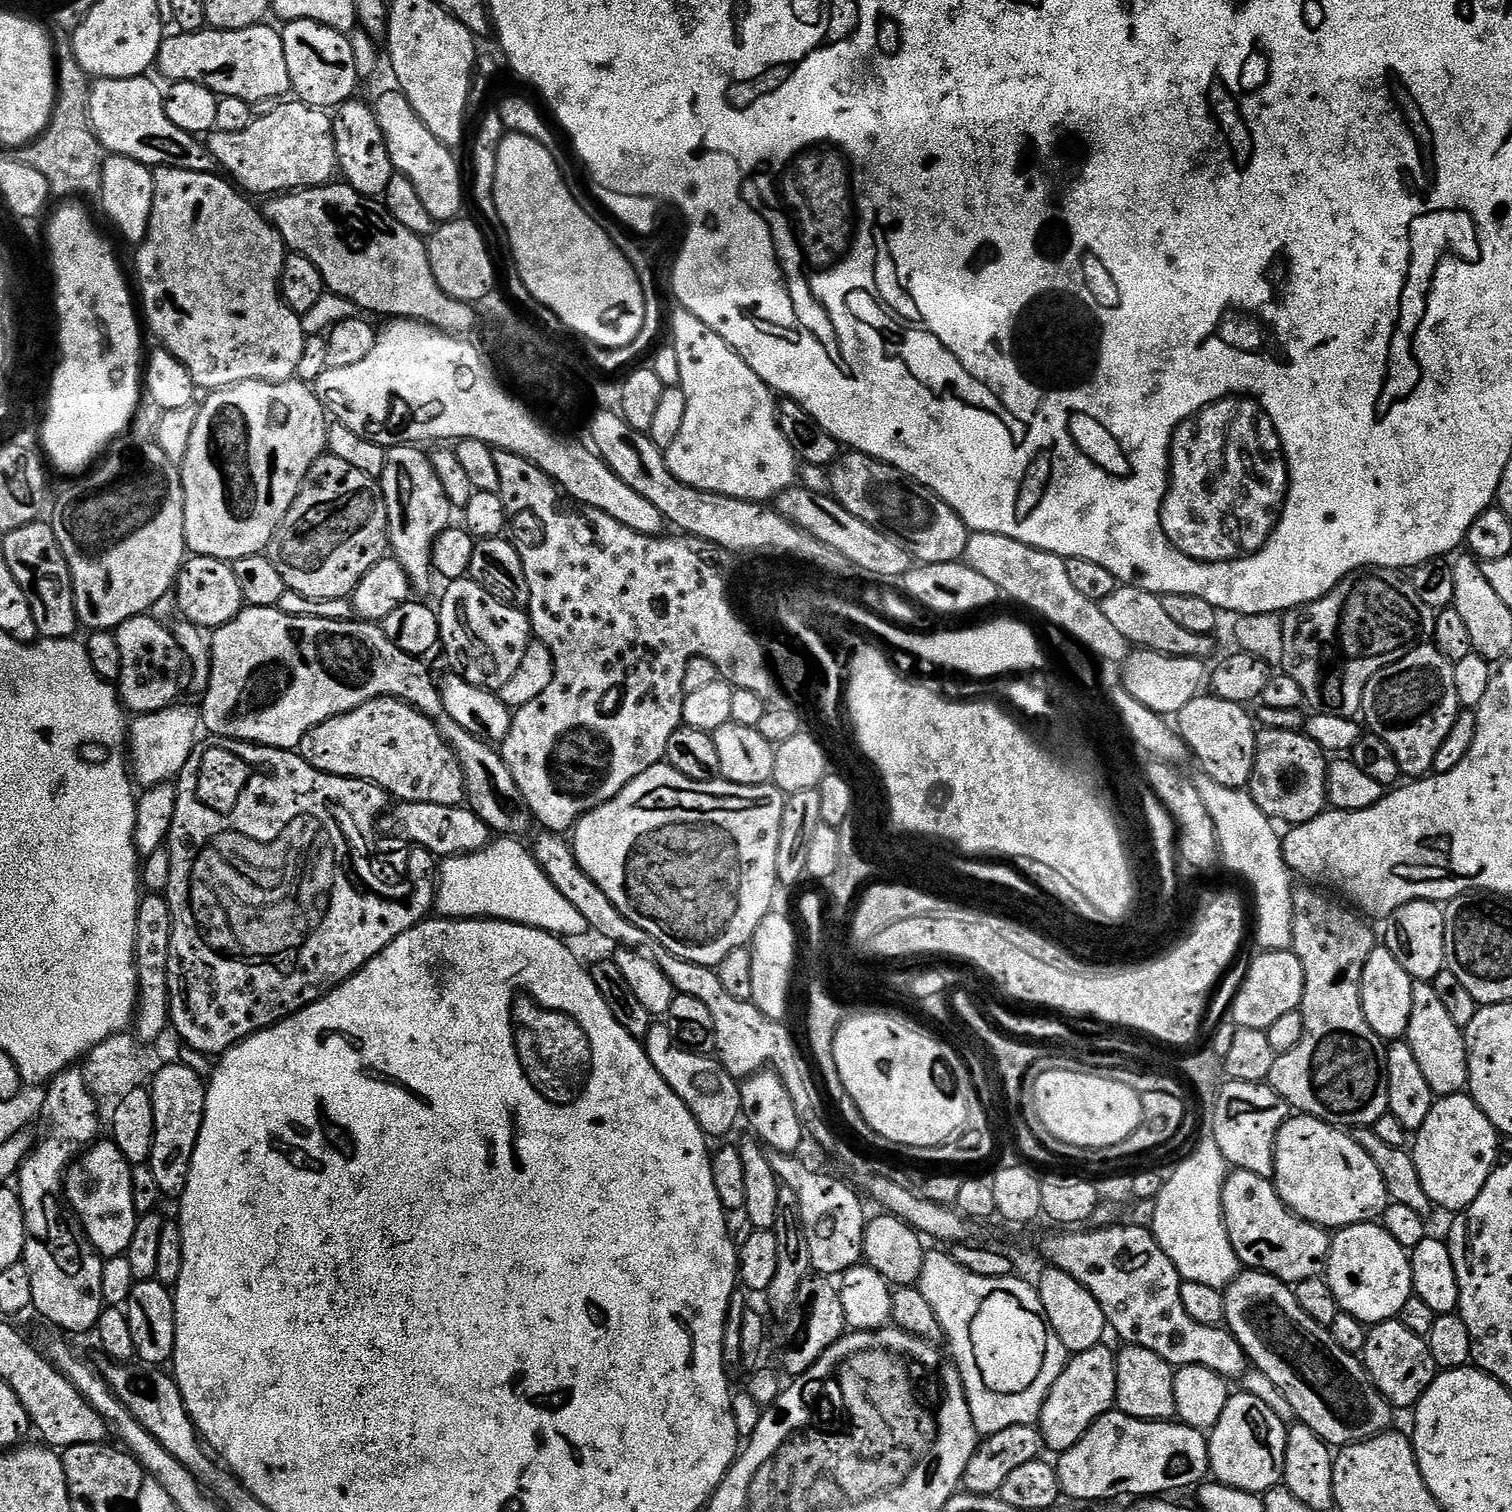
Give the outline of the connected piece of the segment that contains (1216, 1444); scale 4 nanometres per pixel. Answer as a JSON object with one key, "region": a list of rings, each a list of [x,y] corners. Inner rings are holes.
{"region":[[[1246,1391],[1233,1393],[1208,1436],[1211,1475],[1219,1483],[1243,1492],[1263,1494],[1277,1487],[1284,1477],[1287,1429],[1263,1400]]]}

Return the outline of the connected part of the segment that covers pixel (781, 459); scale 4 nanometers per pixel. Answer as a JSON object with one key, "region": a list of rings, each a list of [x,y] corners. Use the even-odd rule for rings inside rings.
{"region":[[[677,307],[675,311],[670,347],[678,354],[679,387],[686,394],[686,418],[682,418],[678,438],[666,449],[669,470],[682,483],[703,492],[717,492],[739,500],[771,501],[797,483],[798,457],[780,429],[777,397],[766,381],[758,378],[752,367],[706,322],[694,318],[685,308]]]}

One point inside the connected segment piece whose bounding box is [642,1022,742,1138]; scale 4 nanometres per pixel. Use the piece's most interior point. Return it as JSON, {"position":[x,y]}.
{"position":[712,1095]}

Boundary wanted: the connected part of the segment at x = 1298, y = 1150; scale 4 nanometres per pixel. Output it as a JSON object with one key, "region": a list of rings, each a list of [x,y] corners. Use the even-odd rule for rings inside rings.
{"region":[[[1289,1115],[1276,1135],[1276,1171],[1274,1173],[1276,1193],[1295,1216],[1316,1224],[1325,1230],[1349,1228],[1355,1224],[1371,1224],[1379,1221],[1390,1203],[1386,1182],[1374,1166],[1374,1158],[1352,1140],[1345,1129],[1327,1124],[1313,1116]]]}

